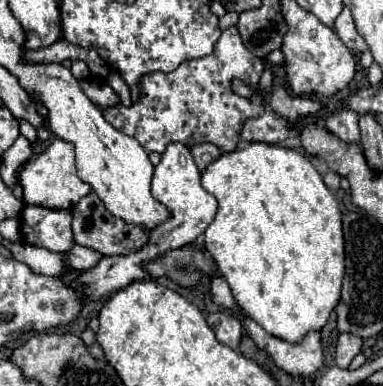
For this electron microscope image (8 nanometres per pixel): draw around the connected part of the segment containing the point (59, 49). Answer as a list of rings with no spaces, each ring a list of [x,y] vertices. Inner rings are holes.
[[[63,38],[57,40],[51,46],[43,48],[43,50],[37,50],[37,52],[27,50],[23,54],[23,62],[33,62],[33,64],[37,64],[37,62],[41,62],[41,64],[51,64],[51,62],[61,64],[67,58],[77,60],[79,58],[79,46],[73,46],[71,42],[65,42]]]

